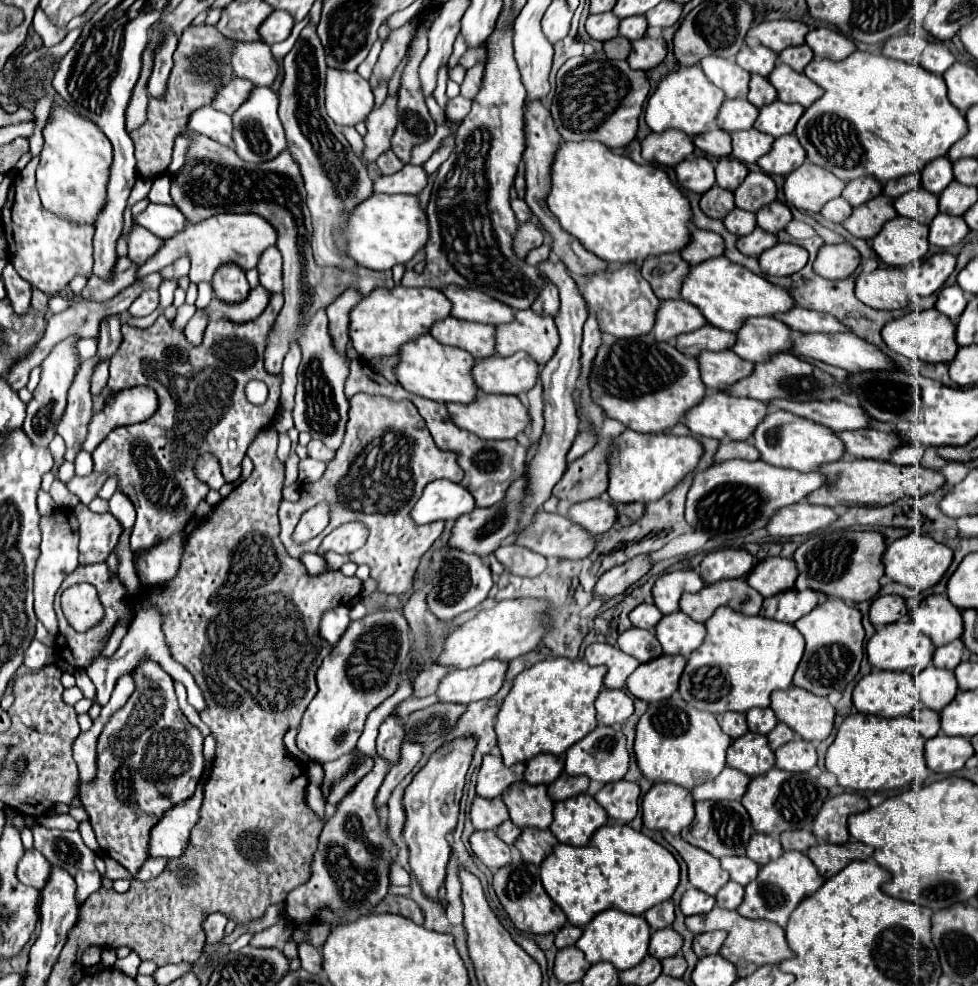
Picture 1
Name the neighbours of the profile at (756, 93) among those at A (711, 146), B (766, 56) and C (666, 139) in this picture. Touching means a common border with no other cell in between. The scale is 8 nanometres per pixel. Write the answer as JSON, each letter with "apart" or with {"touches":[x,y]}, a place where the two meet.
{"A":"apart","B":{"touches":[759,75]},"C":"apart"}

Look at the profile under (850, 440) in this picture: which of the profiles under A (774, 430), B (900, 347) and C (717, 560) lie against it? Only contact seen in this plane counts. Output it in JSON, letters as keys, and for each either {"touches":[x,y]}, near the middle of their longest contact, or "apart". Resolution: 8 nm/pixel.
{"A":{"touches":[842,443]},"B":"apart","C":"apart"}

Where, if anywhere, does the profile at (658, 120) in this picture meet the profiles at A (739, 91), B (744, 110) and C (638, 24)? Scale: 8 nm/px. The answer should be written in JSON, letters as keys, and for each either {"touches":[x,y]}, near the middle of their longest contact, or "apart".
{"A":{"touches":[712,82]},"B":{"touches":[718,111]},"C":"apart"}

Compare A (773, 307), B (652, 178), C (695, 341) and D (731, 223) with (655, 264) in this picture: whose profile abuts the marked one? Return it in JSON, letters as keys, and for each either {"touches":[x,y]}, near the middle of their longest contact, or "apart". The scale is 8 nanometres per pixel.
{"A":{"touches":[682,281]},"B":{"touches":[659,253]},"C":"apart","D":"apart"}

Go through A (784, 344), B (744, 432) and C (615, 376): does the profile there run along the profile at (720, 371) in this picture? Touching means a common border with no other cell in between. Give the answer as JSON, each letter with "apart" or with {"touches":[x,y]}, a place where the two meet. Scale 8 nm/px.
{"A":{"touches":[740,356]},"B":{"touches":[715,391]},"C":{"touches":[700,374]}}

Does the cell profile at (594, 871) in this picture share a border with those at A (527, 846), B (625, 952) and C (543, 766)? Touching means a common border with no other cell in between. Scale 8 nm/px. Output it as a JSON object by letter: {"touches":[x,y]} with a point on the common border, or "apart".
{"A":{"touches":[549,853]},"B":{"touches":[616,909]},"C":"apart"}

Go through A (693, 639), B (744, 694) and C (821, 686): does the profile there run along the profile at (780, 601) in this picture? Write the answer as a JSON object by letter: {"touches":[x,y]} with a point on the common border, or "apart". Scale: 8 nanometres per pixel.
{"A":"apart","B":{"touches":[775,619]},"C":{"touches":[807,613]}}

